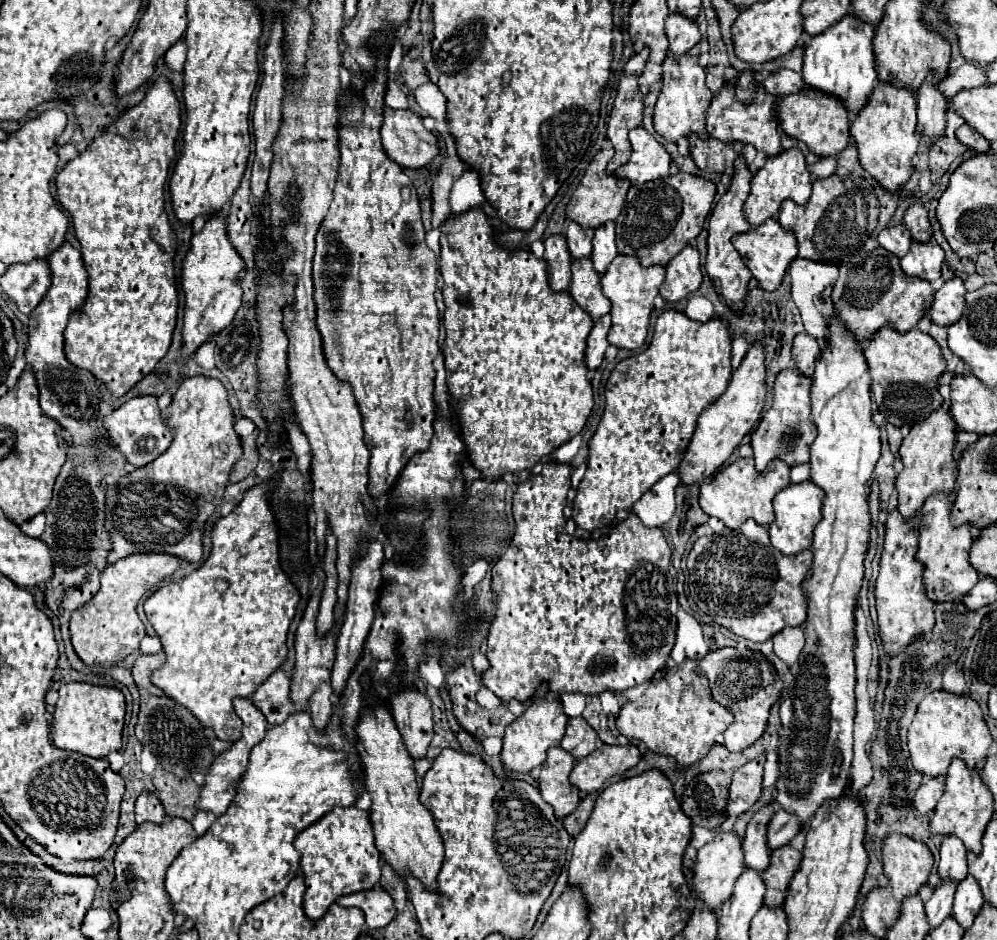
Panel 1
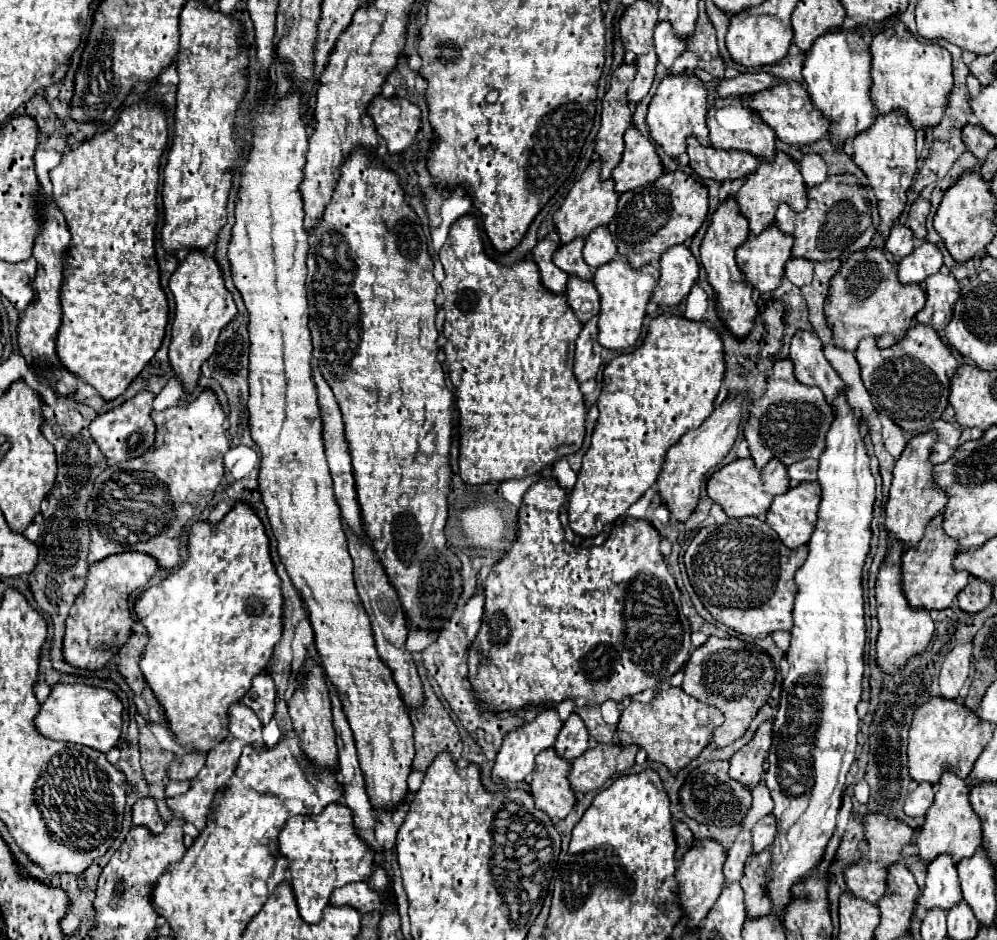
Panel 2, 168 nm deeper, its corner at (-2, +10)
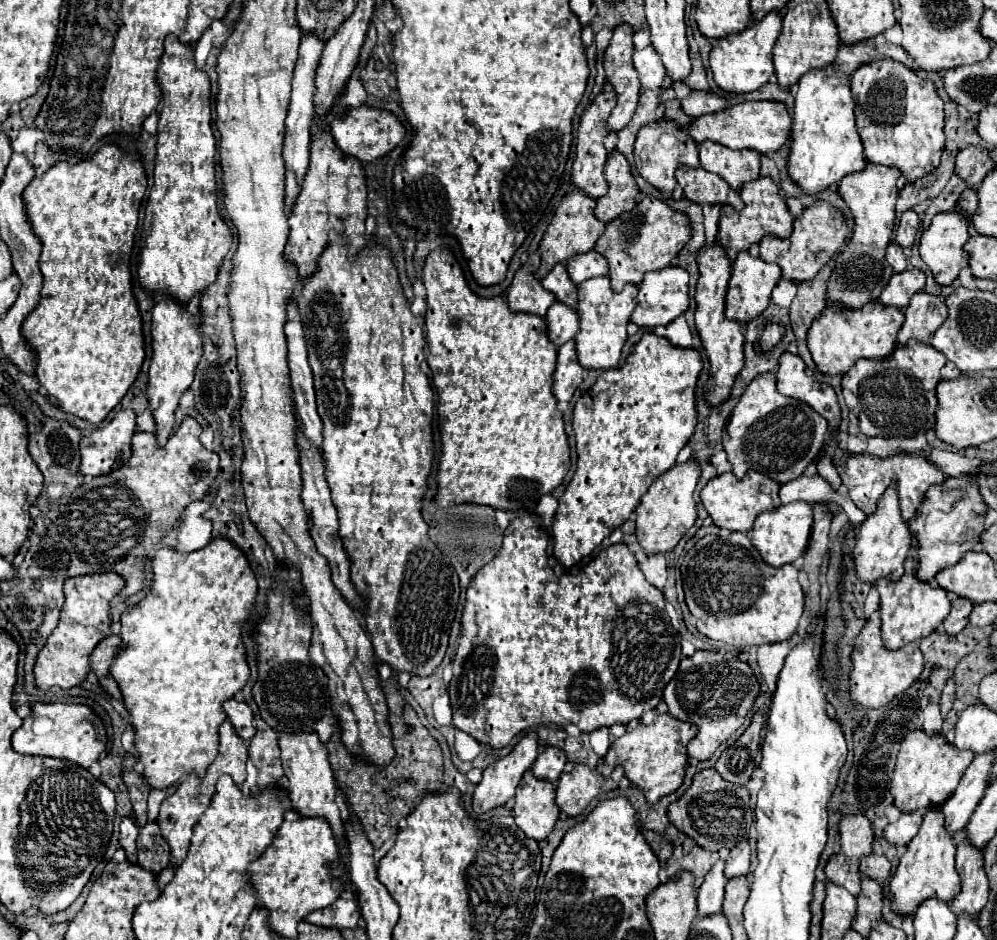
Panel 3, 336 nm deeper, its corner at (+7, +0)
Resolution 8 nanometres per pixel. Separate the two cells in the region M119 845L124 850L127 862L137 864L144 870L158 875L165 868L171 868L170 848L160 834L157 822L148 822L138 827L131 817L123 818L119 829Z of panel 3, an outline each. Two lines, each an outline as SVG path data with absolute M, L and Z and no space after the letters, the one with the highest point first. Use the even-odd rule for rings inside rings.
M125 817L123 821L121 821L119 832L118 843L120 849L124 850L127 862L130 864L137 863L136 841L140 832L140 827L138 827L134 819Z
M148 822L140 827L136 841L137 865L158 875L165 868L171 868L170 848L160 834L157 822Z

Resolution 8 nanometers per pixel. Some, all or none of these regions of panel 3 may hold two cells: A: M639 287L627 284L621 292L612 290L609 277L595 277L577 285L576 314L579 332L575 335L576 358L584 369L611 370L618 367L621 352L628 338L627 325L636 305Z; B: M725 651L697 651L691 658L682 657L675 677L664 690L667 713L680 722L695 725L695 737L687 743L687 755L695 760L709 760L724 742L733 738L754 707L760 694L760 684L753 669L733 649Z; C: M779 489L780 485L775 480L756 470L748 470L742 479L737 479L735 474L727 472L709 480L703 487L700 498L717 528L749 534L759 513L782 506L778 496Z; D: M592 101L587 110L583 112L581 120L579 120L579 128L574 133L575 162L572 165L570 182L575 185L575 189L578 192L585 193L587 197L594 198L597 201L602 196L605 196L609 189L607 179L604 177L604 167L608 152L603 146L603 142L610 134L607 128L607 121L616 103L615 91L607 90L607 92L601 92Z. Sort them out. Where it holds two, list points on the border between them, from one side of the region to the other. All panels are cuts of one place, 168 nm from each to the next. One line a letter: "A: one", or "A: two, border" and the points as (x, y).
A: one
B: one
C: one
D: one

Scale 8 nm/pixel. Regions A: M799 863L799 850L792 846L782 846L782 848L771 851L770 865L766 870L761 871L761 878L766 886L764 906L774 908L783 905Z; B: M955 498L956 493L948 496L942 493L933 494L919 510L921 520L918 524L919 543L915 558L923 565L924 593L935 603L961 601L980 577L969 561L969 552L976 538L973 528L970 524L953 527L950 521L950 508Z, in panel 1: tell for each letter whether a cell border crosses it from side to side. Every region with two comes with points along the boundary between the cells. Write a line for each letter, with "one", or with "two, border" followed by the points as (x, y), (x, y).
A: one
B: one

